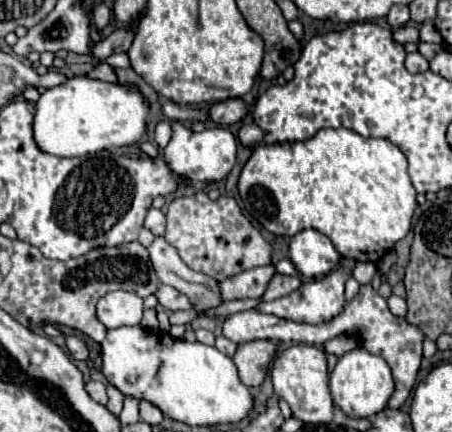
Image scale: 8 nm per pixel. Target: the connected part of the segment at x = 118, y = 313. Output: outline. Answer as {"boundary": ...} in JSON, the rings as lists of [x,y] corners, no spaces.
{"boundary":[[[109,292],[97,302],[97,318],[111,328],[135,326],[143,316],[143,300],[133,292]]]}

